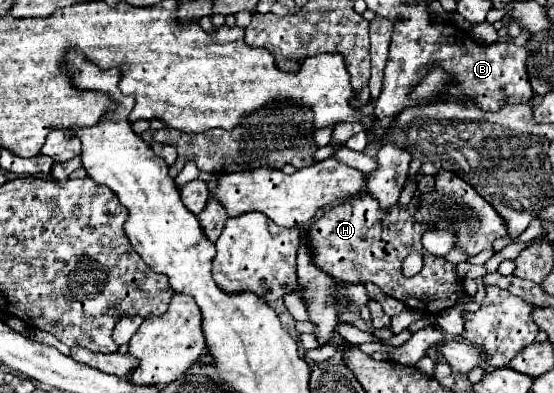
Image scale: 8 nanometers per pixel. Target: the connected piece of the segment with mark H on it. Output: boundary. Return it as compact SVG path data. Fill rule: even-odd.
M366 191L354 195L342 205L328 209L304 231L304 239L312 251L314 265L338 281L376 283L386 295L396 297L408 307L422 313L440 313L442 309L454 307L468 297L462 279L456 277L454 265L444 257L434 257L424 251L420 237L426 227L418 225L412 219L414 211L414 203L410 203L408 209L394 205L388 211L380 211L378 201ZM410 253L420 253L424 257L424 267L418 275L406 279L402 275L402 263Z

